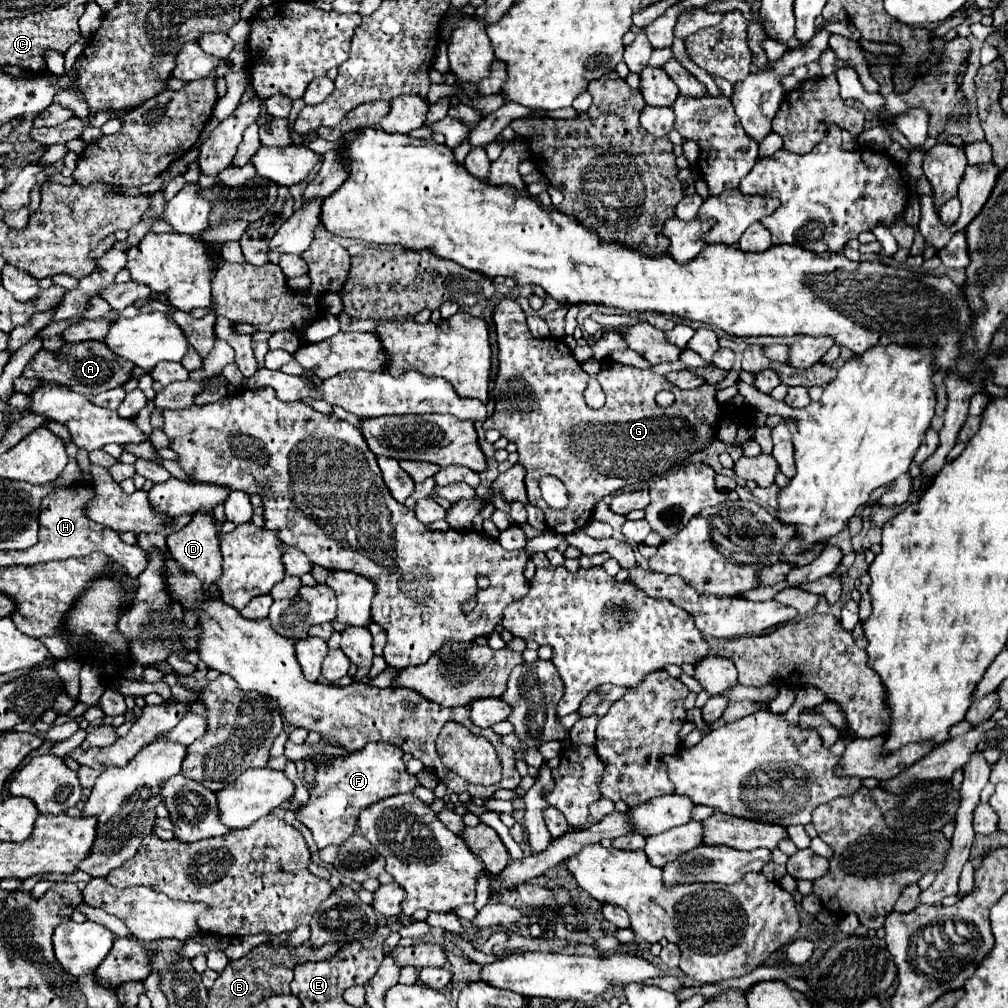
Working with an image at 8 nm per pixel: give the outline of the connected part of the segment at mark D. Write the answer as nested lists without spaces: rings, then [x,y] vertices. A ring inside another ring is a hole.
[[[196,514],[192,520],[180,530],[174,532],[166,538],[168,546],[168,556],[188,574],[194,574],[198,580],[202,580],[204,590],[208,590],[222,574],[222,554],[220,554],[220,544],[218,544],[218,530],[216,522],[210,514]]]

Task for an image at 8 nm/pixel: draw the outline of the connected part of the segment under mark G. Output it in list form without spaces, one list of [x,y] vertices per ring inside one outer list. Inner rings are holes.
[[[502,298],[494,310],[498,348],[500,348],[500,368],[494,386],[496,410],[484,422],[484,428],[496,428],[504,438],[516,442],[520,464],[526,468],[526,490],[528,502],[542,508],[546,516],[546,524],[558,534],[570,534],[582,530],[590,522],[590,514],[594,506],[604,498],[614,494],[616,490],[632,484],[642,484],[656,476],[666,474],[672,466],[688,460],[690,454],[710,446],[716,440],[718,426],[724,418],[730,418],[730,410],[722,406],[716,398],[716,386],[700,386],[696,390],[680,390],[680,388],[658,388],[654,382],[654,372],[640,370],[634,366],[618,364],[612,358],[602,360],[602,368],[598,374],[598,382],[606,392],[606,404],[600,410],[592,410],[584,402],[584,390],[588,386],[588,374],[576,362],[570,348],[556,338],[534,338],[526,326],[526,314],[516,300]],[[660,390],[670,390],[676,400],[670,408],[656,406],[654,396]],[[556,476],[568,490],[568,506],[564,510],[550,510],[550,506],[540,496],[540,478]]]

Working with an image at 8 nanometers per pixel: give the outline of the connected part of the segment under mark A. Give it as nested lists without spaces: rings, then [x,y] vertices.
[[[88,340],[88,342],[76,342],[76,344],[66,342],[58,352],[50,352],[50,350],[36,352],[32,360],[26,364],[22,376],[36,378],[40,382],[58,382],[60,386],[68,386],[72,392],[94,396],[128,382],[132,376],[132,368],[134,368],[132,362],[116,356],[104,342]]]

